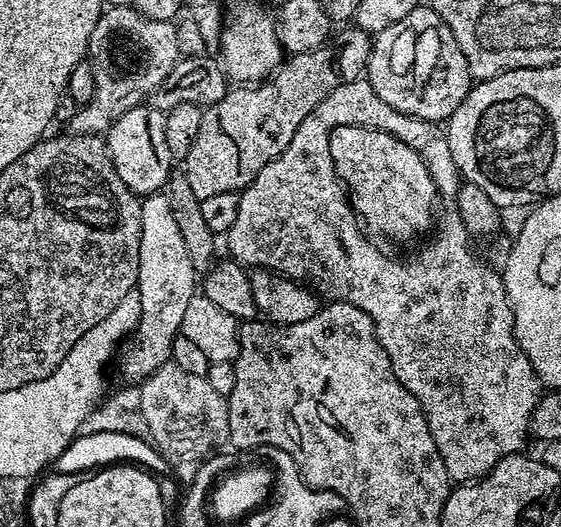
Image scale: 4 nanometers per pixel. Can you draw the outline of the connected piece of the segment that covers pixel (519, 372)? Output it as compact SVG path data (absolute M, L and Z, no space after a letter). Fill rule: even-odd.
M361 77L354 80L353 83L338 85L338 89L334 89L334 93L330 93L330 97L326 97L326 101L322 101L319 111L310 117L306 117L306 121L302 121L302 125L298 125L298 133L294 133L294 141L290 141L290 145L286 145L284 152L274 161L270 161L270 165L266 165L266 169L262 169L262 173L258 173L254 177L254 181L249 187L245 187L243 191L239 192L240 204L238 205L238 217L234 217L234 225L230 225L230 229L226 233L228 247L232 250L229 251L231 258L248 269L267 269L273 273L279 272L281 276L297 280L301 284L312 284L321 296L328 295L324 297L327 297L329 300L353 303L356 307L363 309L372 318L372 323L376 326L376 336L380 339L382 349L386 349L386 357L390 357L390 365L400 379L400 384L410 393L414 393L414 397L422 405L424 416L430 429L430 437L434 437L434 445L442 457L442 465L446 465L446 473L448 474L449 480L453 484L463 485L482 479L485 475L489 475L492 472L494 465L498 465L498 461L502 461L508 455L521 454L525 450L524 442L530 439L532 414L542 394L540 378L536 375L536 371L532 367L532 362L528 359L528 354L520 348L520 343L516 340L516 326L514 325L512 303L508 300L508 294L504 288L504 280L501 272L497 268L495 271L490 264L483 263L472 252L472 247L468 244L470 242L468 230L464 228L462 221L458 217L444 219L441 223L439 220L434 227L434 234L436 233L436 236L421 251L414 252L409 259L391 259L390 256L383 255L371 243L373 240L362 230L361 220L353 210L349 196L346 194L346 188L339 176L336 175L334 161L331 160L328 135L337 126L346 126L348 124L373 127L385 131L400 141L404 141L406 145L410 145L411 149L416 150L421 155L426 169L432 175L437 196L441 200L455 200L457 193L460 191L462 176L458 165L454 165L454 156L450 153L447 134L435 123L431 123L425 119L419 119L413 115L407 115L390 105L386 105L386 101L382 101L382 97L378 97L374 93L374 89L369 85L367 78Z

